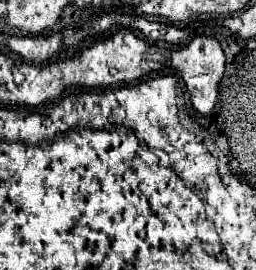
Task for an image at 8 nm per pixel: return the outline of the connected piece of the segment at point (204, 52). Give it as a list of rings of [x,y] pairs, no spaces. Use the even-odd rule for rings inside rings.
[[[198,35],[190,41],[190,45],[174,51],[172,55],[172,67],[182,71],[182,79],[192,95],[192,105],[200,115],[208,115],[214,109],[216,97],[218,97],[218,83],[224,75],[224,51],[220,43],[210,35]]]

